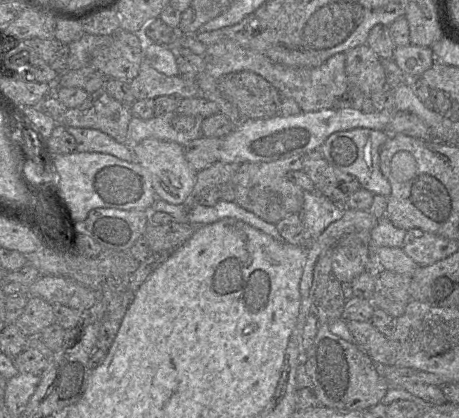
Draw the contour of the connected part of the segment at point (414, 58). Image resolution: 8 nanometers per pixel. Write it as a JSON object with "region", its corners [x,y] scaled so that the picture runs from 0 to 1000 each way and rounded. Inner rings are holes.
{"region":[[[906,108],[865,110],[854,144],[887,187],[915,187],[948,151],[948,134],[935,112]]]}

